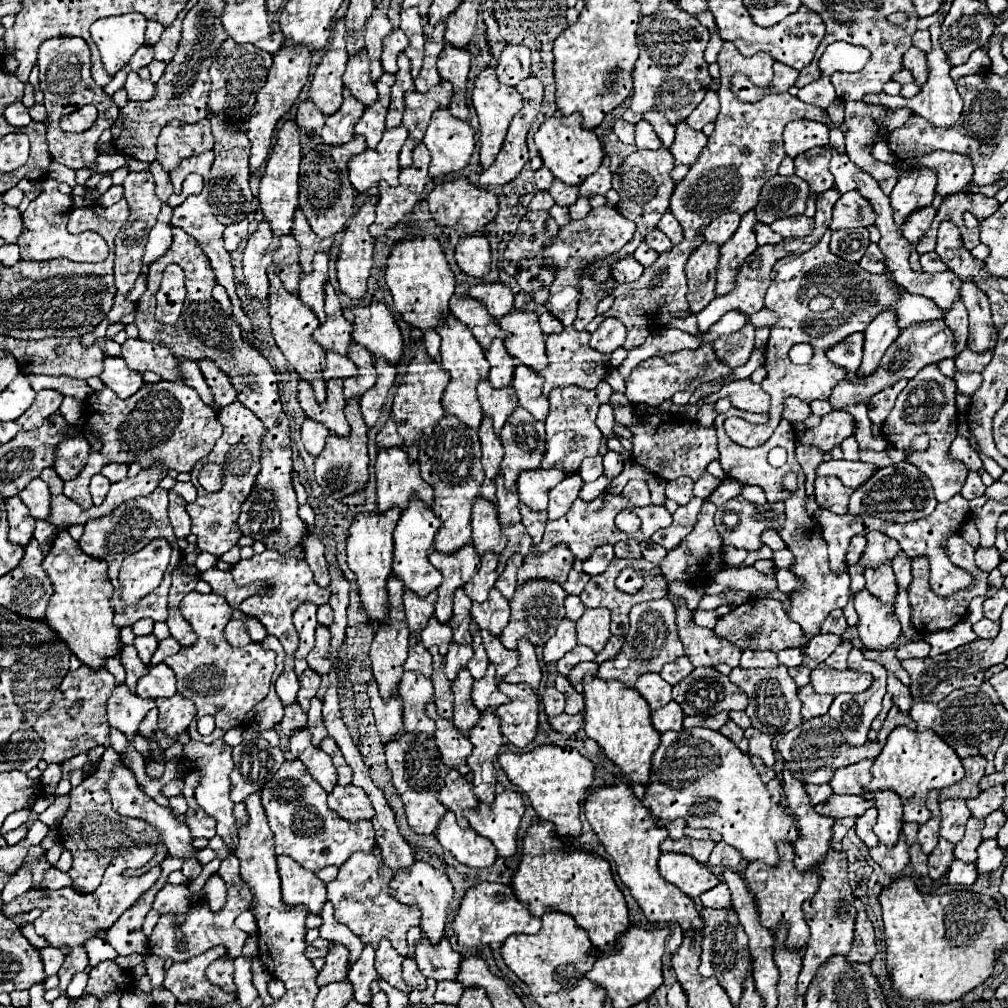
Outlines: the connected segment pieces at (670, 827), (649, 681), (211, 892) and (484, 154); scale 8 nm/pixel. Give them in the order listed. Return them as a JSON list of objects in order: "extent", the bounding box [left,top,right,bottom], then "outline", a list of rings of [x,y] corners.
[{"extent":[665,819,685,839],"outline":[[[675,819],[675,821],[671,821],[671,823],[667,823],[665,827],[667,827],[667,831],[669,831],[669,837],[671,839],[681,839],[683,837],[683,829],[685,829],[685,821],[683,819]]]},{"extent":[635,673,671,711],"outline":[[[645,673],[637,679],[635,689],[645,697],[649,707],[655,711],[671,701],[671,685],[663,681],[657,673]]]},{"extent":[205,873,225,909],"outline":[[[213,873],[209,879],[207,879],[207,883],[205,883],[205,893],[207,893],[207,899],[209,899],[209,905],[211,905],[211,909],[219,909],[219,907],[223,907],[223,903],[225,903],[225,883],[223,883],[223,879],[217,875],[217,873]]]},{"extent":[471,67,521,169],"outline":[[[487,67],[483,69],[479,75],[477,75],[477,81],[475,81],[475,87],[473,87],[473,95],[471,95],[471,101],[473,101],[473,107],[479,115],[479,133],[481,133],[481,167],[483,169],[489,169],[503,145],[503,139],[505,139],[505,133],[507,133],[507,127],[511,123],[511,119],[517,115],[517,111],[521,109],[521,95],[515,87],[507,87],[503,83],[497,81],[497,75],[495,75],[495,69],[493,67]]]}]

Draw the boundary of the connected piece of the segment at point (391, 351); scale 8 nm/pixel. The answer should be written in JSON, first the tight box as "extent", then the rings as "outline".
{"extent":[353,303,403,365],"outline":[[[383,303],[353,307],[353,341],[363,345],[375,357],[397,365],[403,355],[401,331]]]}

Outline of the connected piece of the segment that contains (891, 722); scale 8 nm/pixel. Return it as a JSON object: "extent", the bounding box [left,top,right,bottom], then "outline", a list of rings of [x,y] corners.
{"extent":[877,707,917,745],"outline":[[[891,707],[891,711],[889,711],[889,715],[887,715],[887,719],[885,719],[885,723],[883,723],[883,727],[881,727],[881,731],[879,731],[879,737],[877,737],[877,743],[879,745],[885,745],[885,741],[887,741],[887,735],[895,729],[895,727],[899,727],[899,725],[905,725],[905,727],[909,727],[909,729],[917,729],[917,725],[915,725],[915,721],[909,717],[909,715],[903,715],[901,711],[899,711],[899,707]]]}

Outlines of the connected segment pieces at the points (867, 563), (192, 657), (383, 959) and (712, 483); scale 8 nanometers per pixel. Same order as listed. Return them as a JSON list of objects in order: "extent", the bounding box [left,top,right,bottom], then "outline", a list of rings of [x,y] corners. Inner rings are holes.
[{"extent":[857,531,901,569],"outline":[[[871,531],[867,533],[867,547],[857,565],[861,565],[863,569],[877,569],[885,563],[891,563],[899,551],[901,547],[895,539],[887,537],[885,533]]]},{"extent":[165,591,275,743],"outline":[[[191,591],[183,597],[179,611],[187,623],[191,623],[197,641],[189,647],[181,647],[179,653],[165,659],[165,665],[169,665],[177,677],[177,693],[191,699],[197,707],[197,717],[189,725],[187,733],[193,741],[201,743],[213,743],[217,739],[223,739],[223,735],[239,727],[245,719],[245,713],[255,707],[263,695],[267,695],[271,685],[271,675],[275,671],[275,653],[269,649],[263,649],[259,643],[249,643],[243,649],[235,649],[225,641],[223,629],[231,619],[231,605],[225,597],[219,597],[215,593],[197,593]],[[203,715],[215,717],[215,731],[207,737],[203,737],[197,731],[197,719]]]},{"extent":[375,939,411,993],"outline":[[[381,939],[379,947],[377,947],[377,955],[375,955],[377,973],[395,989],[409,993],[411,989],[405,985],[405,981],[401,977],[401,963],[403,963],[403,957],[391,947],[391,943],[387,939]]]},{"extent":[693,471,717,499],"outline":[[[705,471],[705,475],[703,475],[699,481],[695,481],[693,495],[695,495],[695,497],[701,497],[701,499],[707,499],[707,495],[709,495],[715,487],[717,487],[717,479],[715,479],[711,473]]]}]

